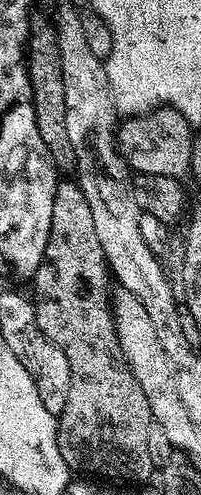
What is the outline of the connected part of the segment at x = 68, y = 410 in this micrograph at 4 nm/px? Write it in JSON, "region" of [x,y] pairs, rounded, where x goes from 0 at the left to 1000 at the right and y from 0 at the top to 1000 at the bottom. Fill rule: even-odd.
{"region":[[[299,366],[284,374],[284,388],[269,394],[264,444],[249,453],[244,485],[229,491],[219,527],[149,564],[164,588],[154,588],[154,594],[169,598],[179,614],[179,655],[189,665],[209,665],[219,679],[274,697],[289,697],[294,705],[308,705],[348,733],[348,794],[333,796],[323,830],[294,838],[289,861],[279,865],[289,907],[308,915],[308,931],[328,931],[343,954],[423,952],[438,958],[423,962],[498,964],[478,960],[522,960],[537,968],[736,968],[766,958],[746,907],[736,905],[746,867],[766,859],[756,836],[746,834],[746,818],[726,810],[726,794],[706,794],[706,778],[687,778],[687,770],[667,770],[667,762],[607,721],[607,705],[587,697],[587,673],[557,646],[537,568],[547,570],[537,531],[517,523],[517,513],[498,509],[488,471],[468,471],[468,438],[448,438],[438,416],[428,414],[428,398],[398,388],[398,380],[373,368],[328,370],[328,366]]]}

